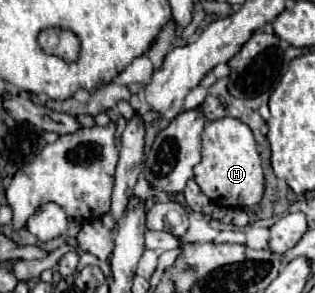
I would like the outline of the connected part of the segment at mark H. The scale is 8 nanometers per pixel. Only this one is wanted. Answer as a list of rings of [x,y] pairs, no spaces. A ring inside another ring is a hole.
[[[234,117],[206,123],[202,131],[202,161],[194,167],[194,179],[204,195],[218,207],[252,207],[264,195],[264,173],[252,129]]]

